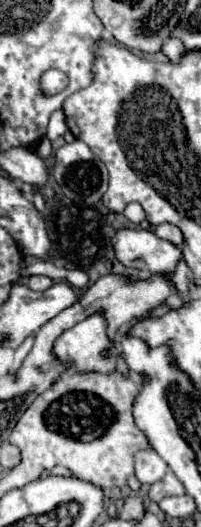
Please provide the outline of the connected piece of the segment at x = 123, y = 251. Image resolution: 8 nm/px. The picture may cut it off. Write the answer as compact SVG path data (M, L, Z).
M118 229L112 237L116 259L134 269L172 275L182 251L146 229Z

